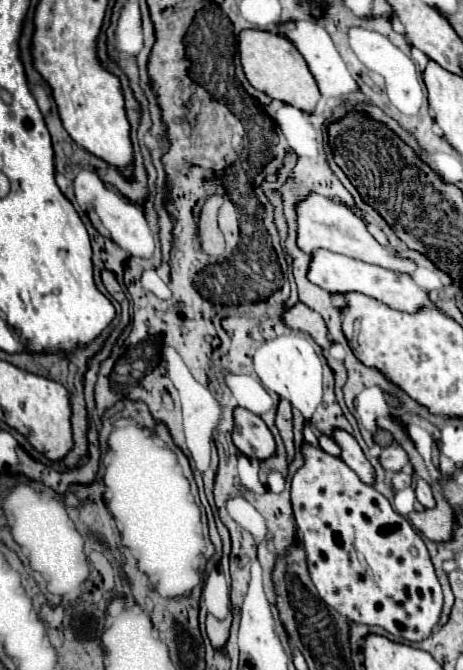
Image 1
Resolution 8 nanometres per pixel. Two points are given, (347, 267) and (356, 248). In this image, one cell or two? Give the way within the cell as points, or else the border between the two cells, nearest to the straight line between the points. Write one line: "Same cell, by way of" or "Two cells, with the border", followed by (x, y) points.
Two cells, with the border (311, 255), (317, 249), (329, 250), (336, 254), (343, 254), (368, 264), (375, 264), (382, 268), (393, 269), (397, 273), (406, 273), (412, 276)

